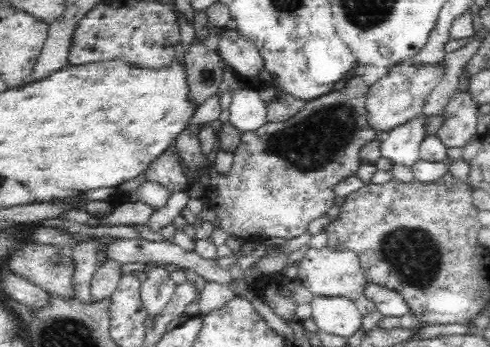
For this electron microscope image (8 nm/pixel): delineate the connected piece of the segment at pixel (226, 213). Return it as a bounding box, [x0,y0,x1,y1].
[170,75,373,242]

